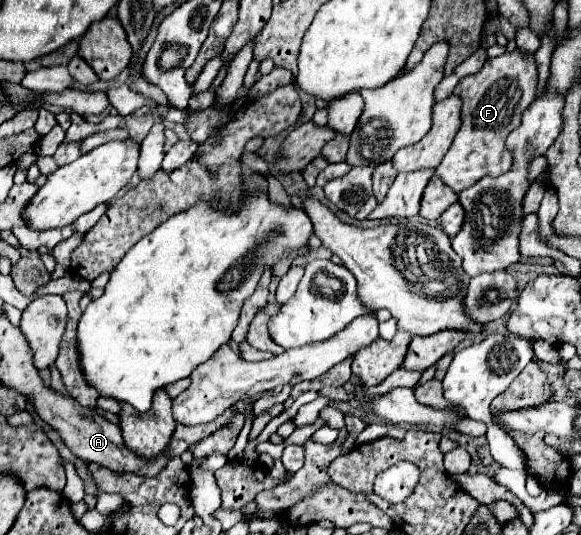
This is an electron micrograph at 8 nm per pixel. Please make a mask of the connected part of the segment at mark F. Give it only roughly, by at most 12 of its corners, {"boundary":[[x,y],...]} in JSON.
{"boundary":[[533,55],[461,79],[461,129],[435,175],[455,193],[513,165],[537,91]]}

